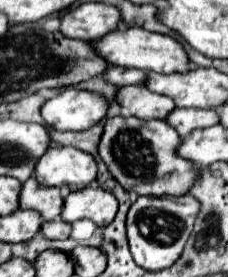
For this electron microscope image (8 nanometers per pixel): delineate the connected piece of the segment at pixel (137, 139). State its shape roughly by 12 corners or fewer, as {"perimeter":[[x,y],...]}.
{"perimeter":[[105,121],[99,157],[137,195],[183,195],[197,167],[165,121]]}

